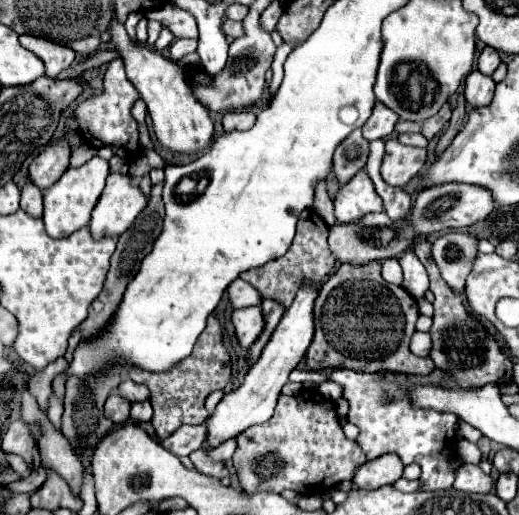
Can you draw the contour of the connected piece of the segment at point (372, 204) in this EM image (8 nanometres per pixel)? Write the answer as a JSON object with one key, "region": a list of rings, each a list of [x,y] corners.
{"region":[[[359,170],[335,196],[335,218],[341,224],[357,222],[369,212],[381,210],[381,198],[375,194],[375,186],[365,170]]]}

